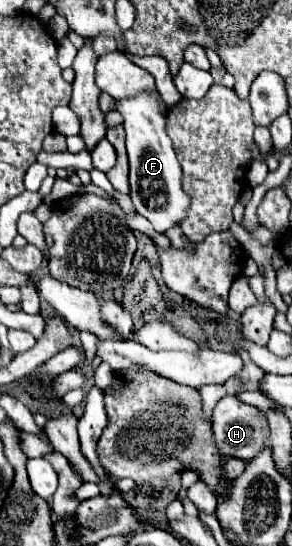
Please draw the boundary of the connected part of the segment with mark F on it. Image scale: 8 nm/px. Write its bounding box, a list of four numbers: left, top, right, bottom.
[115,91,189,233]

